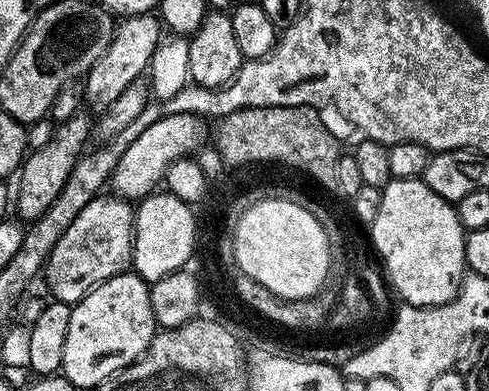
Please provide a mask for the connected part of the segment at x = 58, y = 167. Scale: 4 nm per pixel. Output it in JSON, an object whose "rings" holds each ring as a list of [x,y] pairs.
{"rings":[[[81,111],[76,113],[68,122],[57,125],[52,139],[44,146],[33,149],[22,162],[22,167],[17,173],[18,192],[16,188],[16,212],[23,221],[35,222],[57,201],[58,195],[64,189],[73,172],[74,164],[84,155],[90,143],[91,118]]]}

